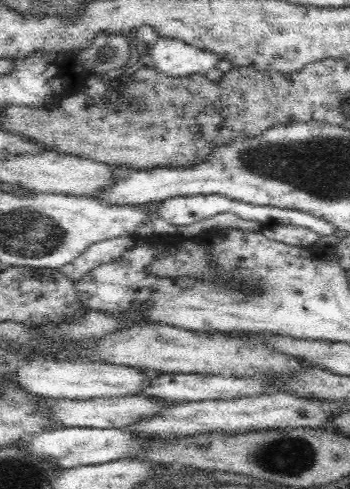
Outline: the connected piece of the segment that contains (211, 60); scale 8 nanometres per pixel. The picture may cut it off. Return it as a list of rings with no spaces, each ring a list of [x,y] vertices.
[[[159,37],[149,48],[147,59],[150,65],[172,78],[204,75],[221,61],[210,50],[164,37]]]

